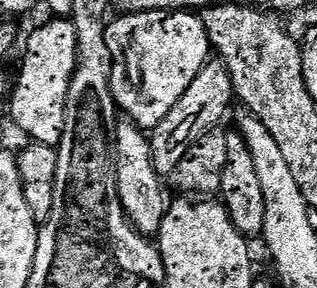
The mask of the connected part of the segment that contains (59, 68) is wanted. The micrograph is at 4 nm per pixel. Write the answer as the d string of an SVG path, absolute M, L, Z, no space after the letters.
M48 18L41 28L32 32L28 40L28 80L20 76L16 88L20 91L20 117L16 124L35 143L46 144L49 140L58 140L64 133L64 110L68 106L68 91L72 75L76 72L76 57L80 51L75 23L68 18Z

